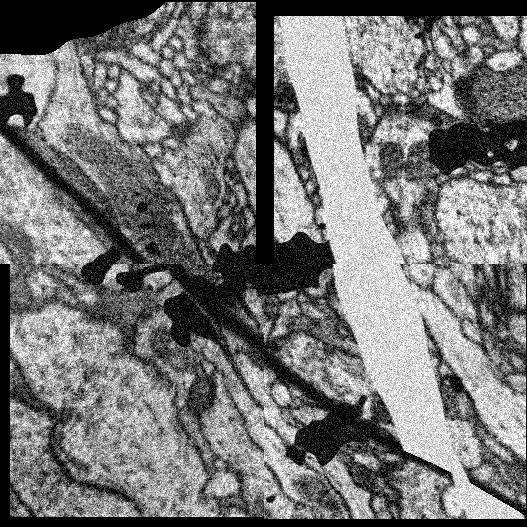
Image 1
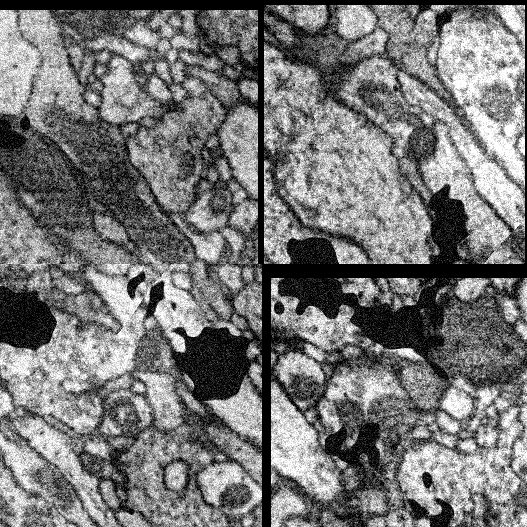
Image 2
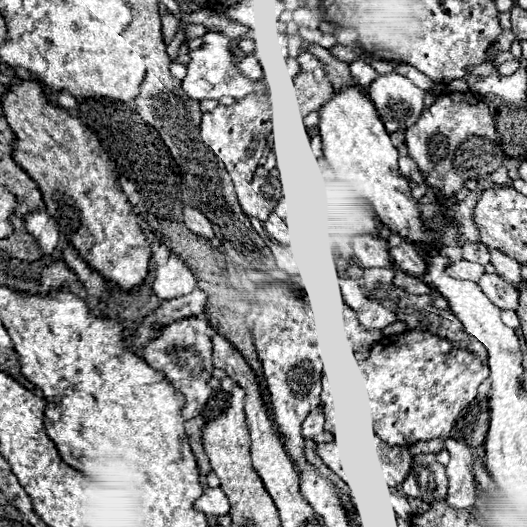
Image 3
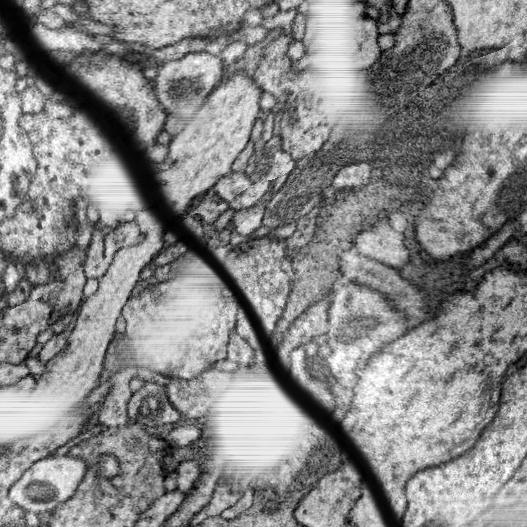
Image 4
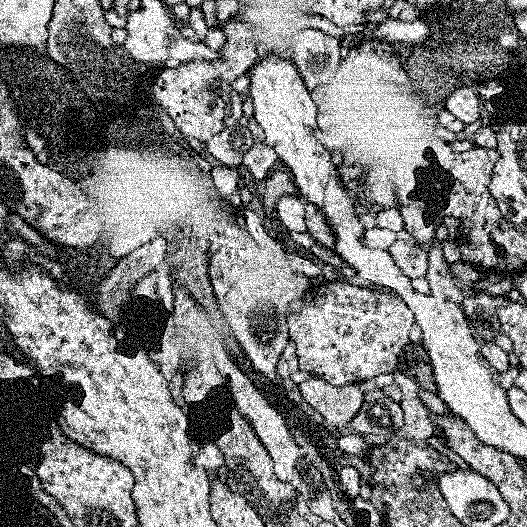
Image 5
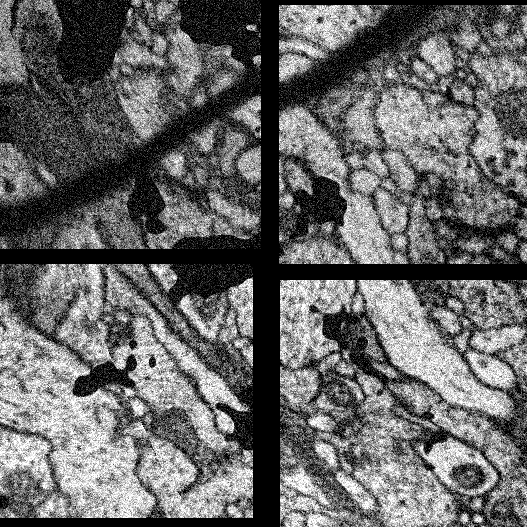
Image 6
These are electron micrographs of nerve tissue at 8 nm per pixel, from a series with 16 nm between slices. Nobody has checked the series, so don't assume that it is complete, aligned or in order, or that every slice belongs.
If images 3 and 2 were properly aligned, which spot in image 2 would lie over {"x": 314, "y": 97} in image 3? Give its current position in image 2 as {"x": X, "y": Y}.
{"x": 211, "y": 120}

